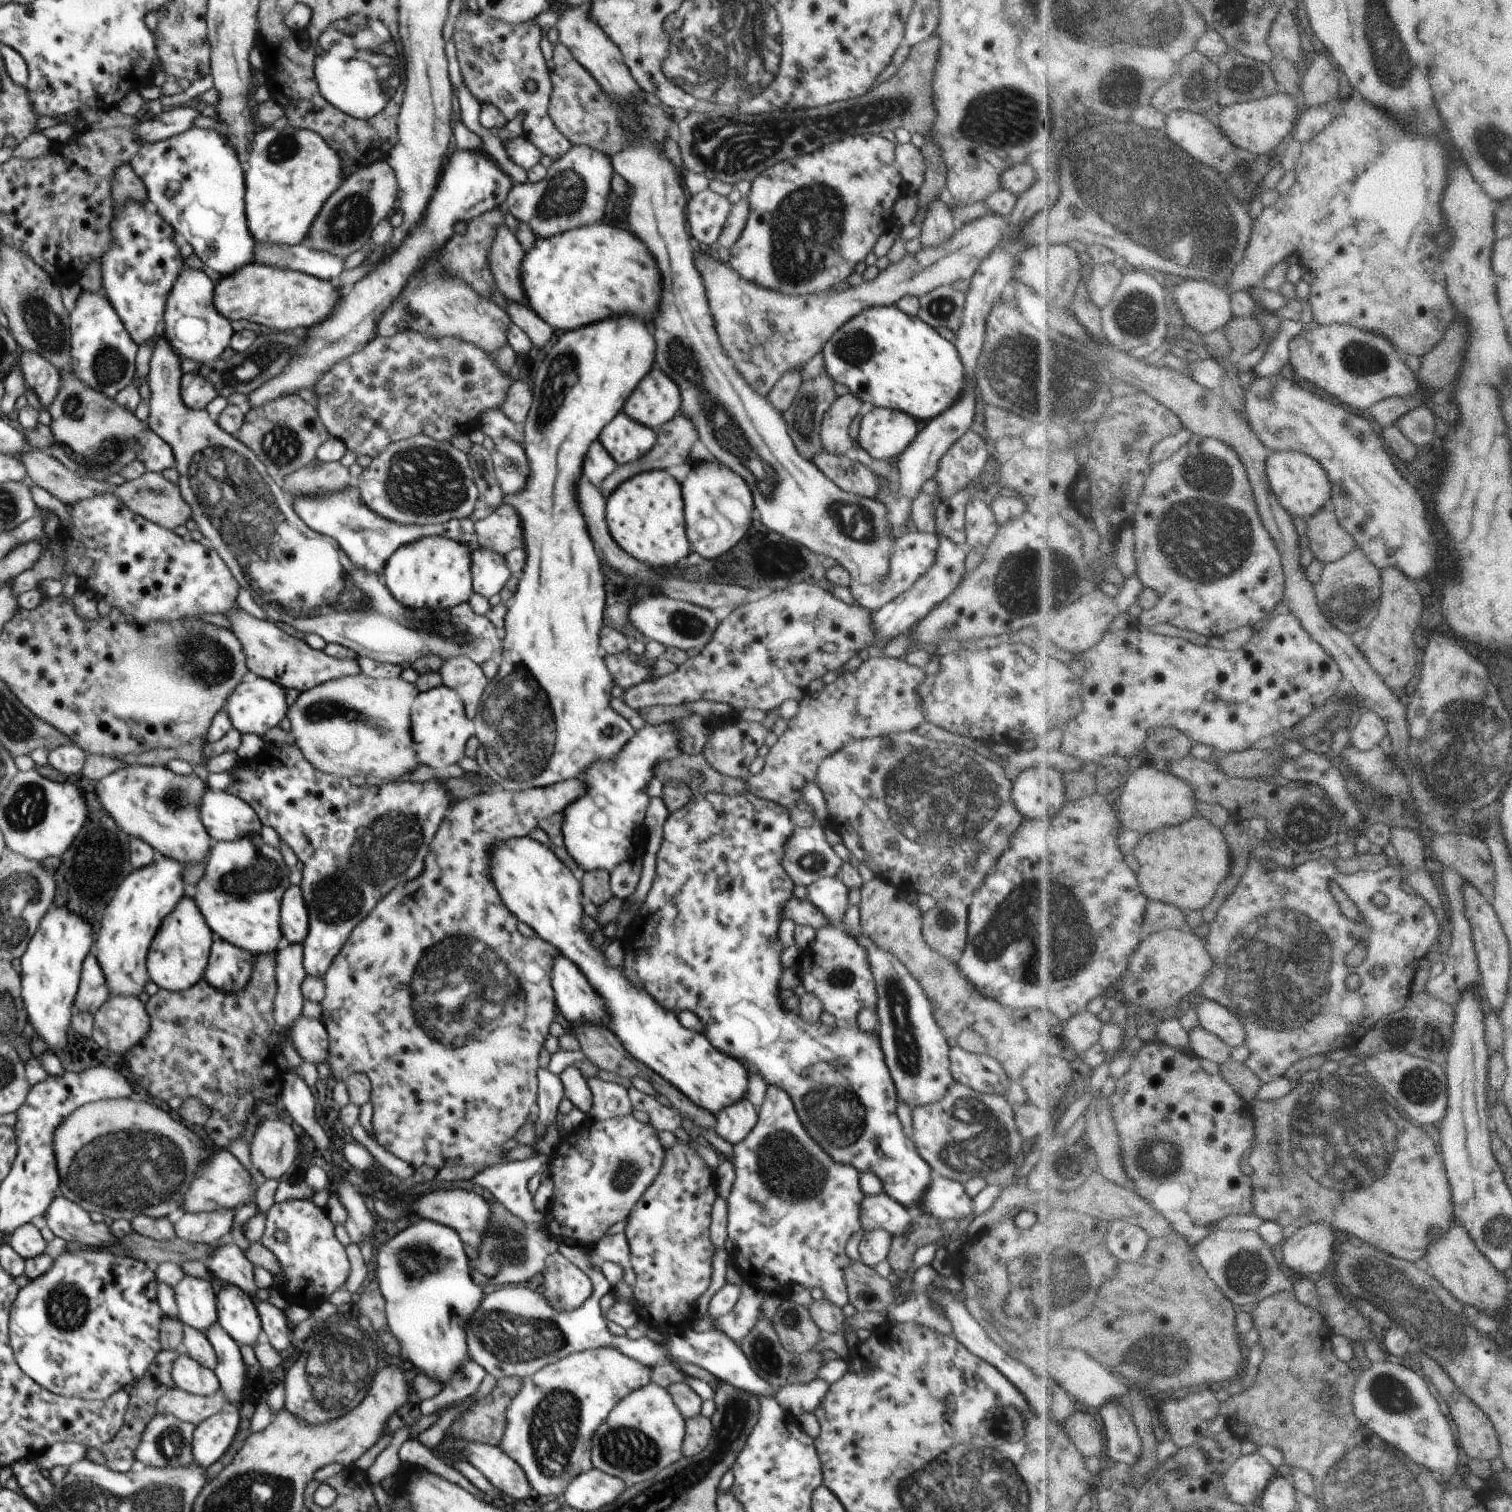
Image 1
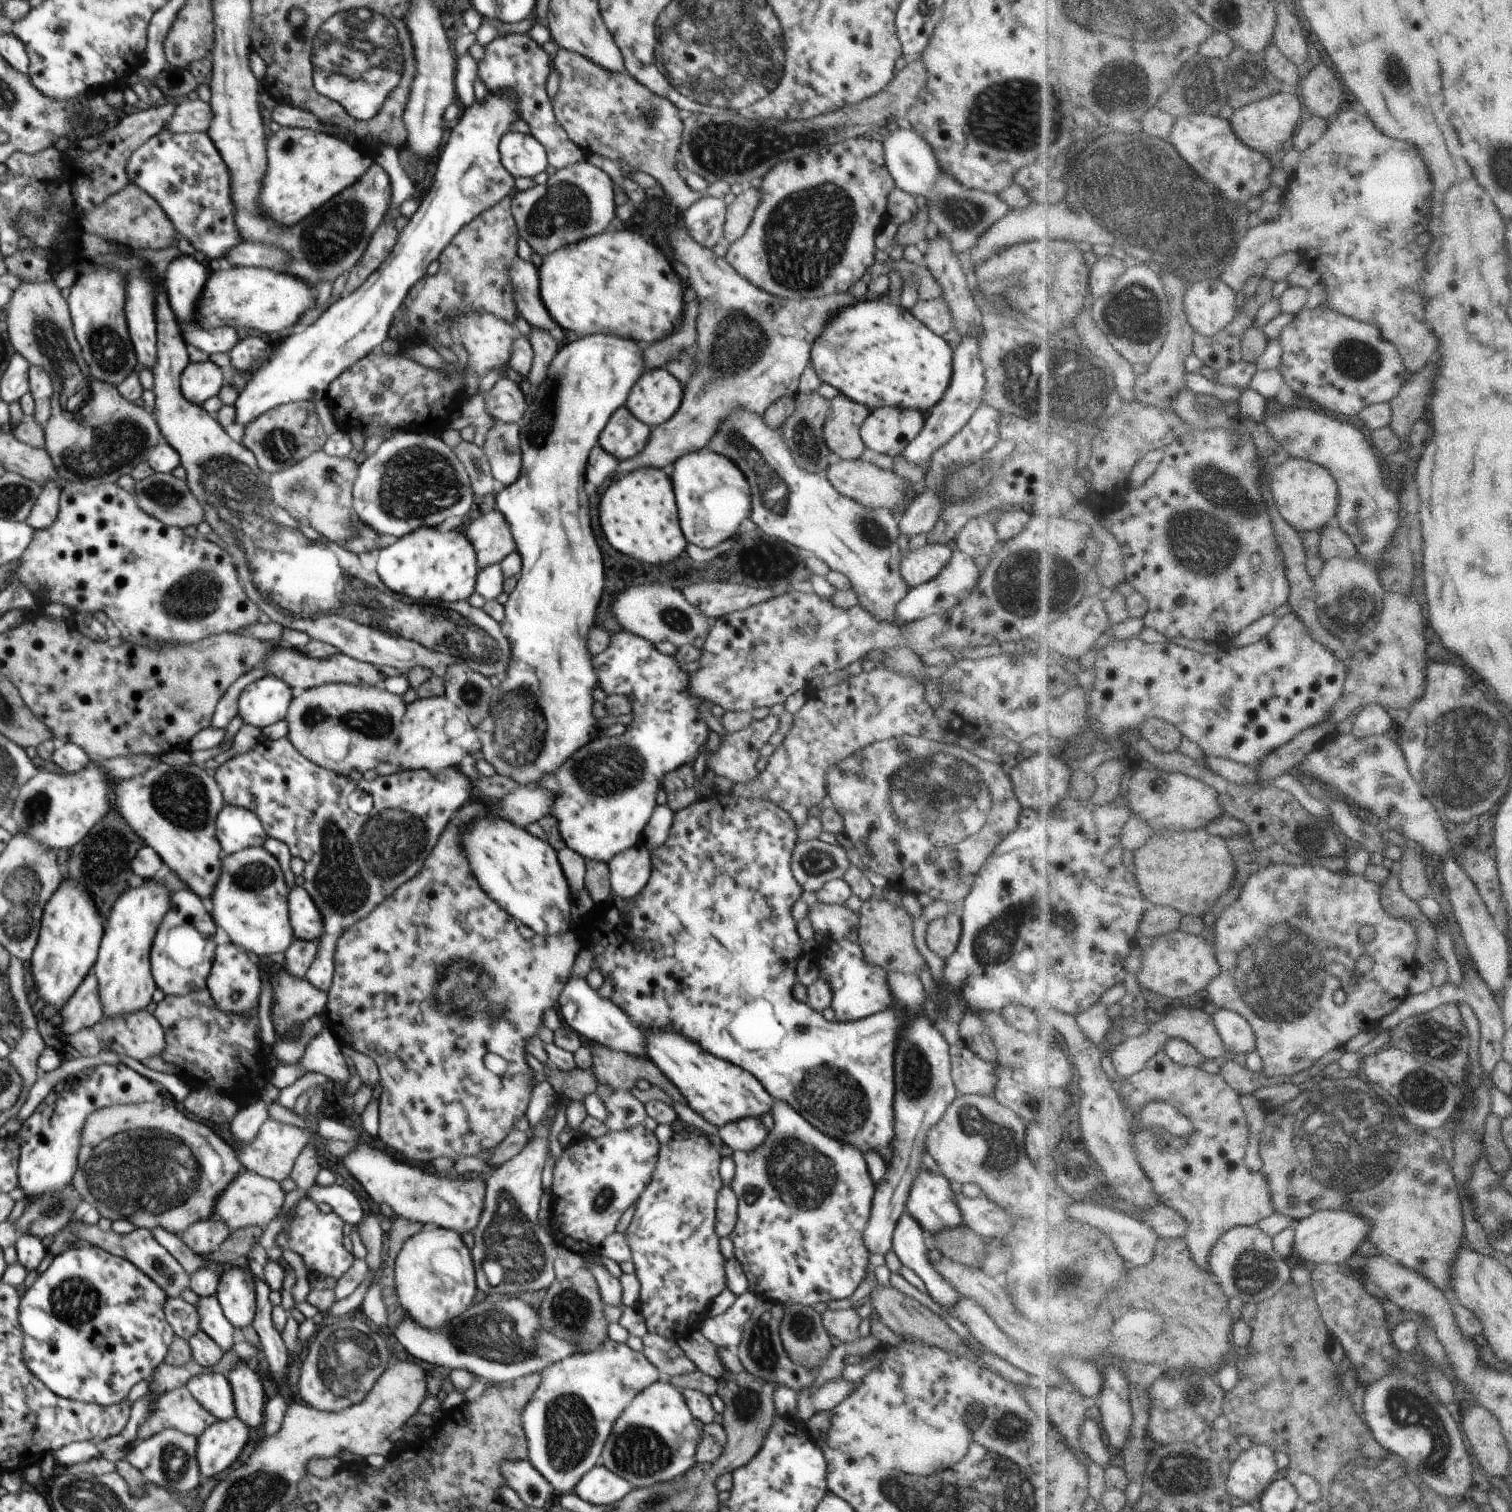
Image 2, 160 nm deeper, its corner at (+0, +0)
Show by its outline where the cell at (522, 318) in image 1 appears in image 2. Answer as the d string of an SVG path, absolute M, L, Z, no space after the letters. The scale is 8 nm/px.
M531 327L530 335L527 337L533 349L533 364L528 376L533 388L538 387L546 379L546 370L552 363L554 356L558 353L558 342L552 334Z

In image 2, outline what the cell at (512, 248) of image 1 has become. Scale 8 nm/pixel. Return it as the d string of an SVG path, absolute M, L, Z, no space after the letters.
M517 255L510 266L510 284L514 290L514 302L518 316L534 328L540 328L556 338L556 342L564 340L565 333L558 324L549 317L542 298L536 266L530 261L522 260Z

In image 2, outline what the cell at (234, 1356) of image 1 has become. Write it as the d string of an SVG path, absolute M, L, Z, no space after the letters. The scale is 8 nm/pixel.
M246 1362L237 1363L226 1378L232 1388L236 1417L240 1418L249 1430L256 1432L262 1427L265 1406L265 1394L260 1378Z

